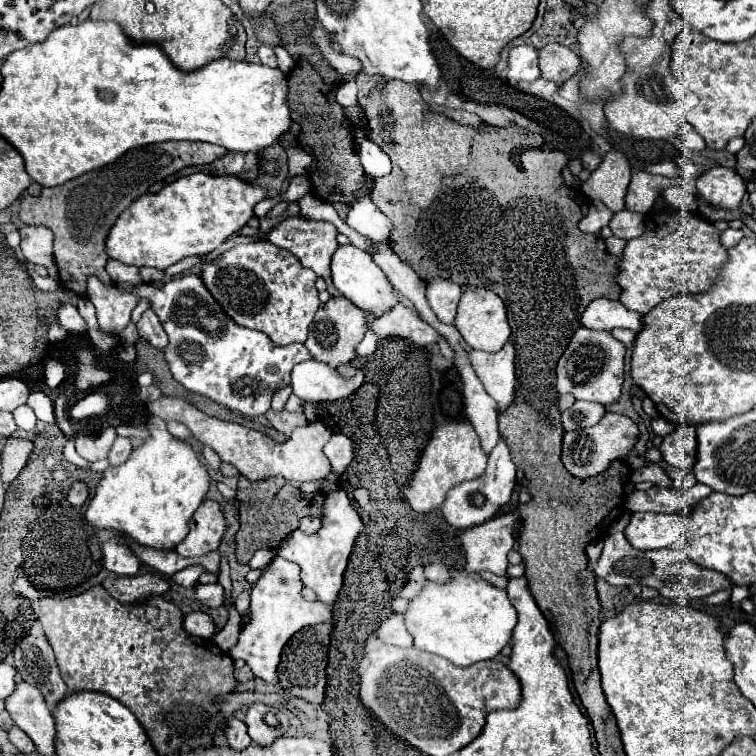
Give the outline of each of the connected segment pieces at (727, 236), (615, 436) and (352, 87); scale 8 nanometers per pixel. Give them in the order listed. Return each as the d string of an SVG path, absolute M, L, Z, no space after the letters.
M727 229L727 231L723 231L723 233L721 233L721 245L723 245L725 249L731 249L731 247L735 247L735 245L737 245L741 239L743 239L743 231Z
M607 413L597 425L585 427L585 431L565 433L561 461L563 461L565 469L577 479L585 481L585 479L597 477L597 475L605 473L615 459L623 459L635 447L637 435L639 435L639 429L633 419L619 415L619 413Z
M343 77L343 81L345 81L345 83L339 87L337 101L339 101L343 107L357 105L357 84L355 77Z

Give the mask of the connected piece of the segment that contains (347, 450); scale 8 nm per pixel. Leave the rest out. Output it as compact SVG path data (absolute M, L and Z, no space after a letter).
M341 433L331 435L331 439L327 441L327 445L325 445L323 451L325 451L331 467L333 467L335 471L339 471L339 473L343 473L345 467L347 467L347 465L351 463L351 459L353 459L351 439L345 437L345 435L341 435Z

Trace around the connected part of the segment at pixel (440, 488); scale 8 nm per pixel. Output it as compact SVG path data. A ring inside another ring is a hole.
M449 421L433 429L427 445L419 455L417 469L413 471L411 481L403 489L403 497L411 505L411 509L419 513L433 511L443 503L445 493L453 485L479 477L485 471L485 465L487 465L487 453L483 451L475 429L467 421Z

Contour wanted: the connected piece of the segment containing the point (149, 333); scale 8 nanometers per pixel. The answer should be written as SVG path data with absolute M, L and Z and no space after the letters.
M147 309L143 313L143 319L137 323L137 331L139 331L139 337L143 337L147 343L151 343L157 349L163 349L167 345L163 325L161 325L159 317L151 309Z

